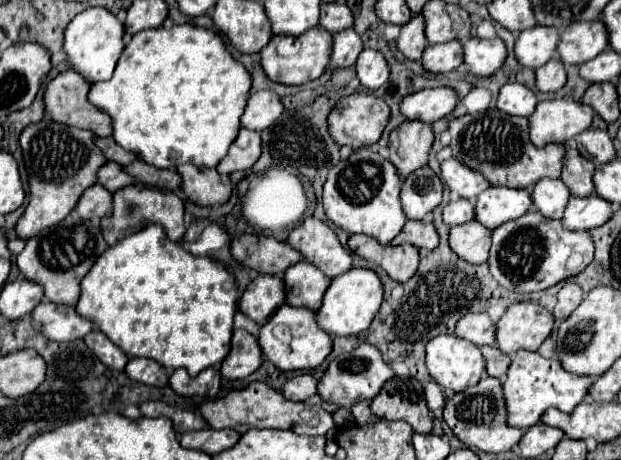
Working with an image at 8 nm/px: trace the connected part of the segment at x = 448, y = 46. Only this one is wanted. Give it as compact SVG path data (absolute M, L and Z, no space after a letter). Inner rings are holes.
M445 42L439 46L427 46L421 64L431 74L451 72L461 64L461 42Z

